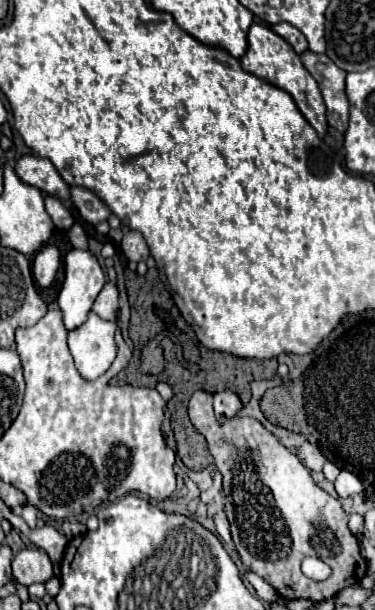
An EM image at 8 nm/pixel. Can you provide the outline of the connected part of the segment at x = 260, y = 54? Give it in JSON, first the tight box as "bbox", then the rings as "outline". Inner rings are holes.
{"bbox":[239,23,327,137],"outline":[[[253,23],[251,25],[247,39],[249,39],[247,51],[239,59],[243,69],[253,73],[253,75],[257,75],[259,79],[263,79],[263,81],[287,91],[293,97],[293,101],[299,107],[299,111],[303,113],[303,117],[309,121],[309,125],[317,131],[317,135],[325,137],[327,121],[325,121],[325,103],[323,103],[321,89],[319,89],[317,81],[313,79],[313,75],[303,67],[299,55],[293,51],[293,47],[283,37],[273,33],[269,25],[261,25],[261,23]]]}

